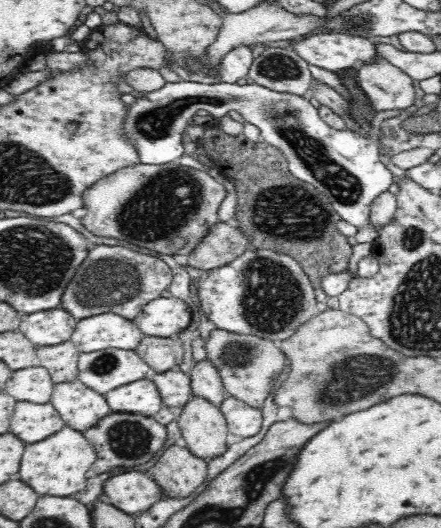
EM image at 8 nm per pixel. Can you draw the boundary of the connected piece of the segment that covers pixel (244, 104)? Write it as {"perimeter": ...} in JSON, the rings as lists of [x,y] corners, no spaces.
{"perimeter":[[[181,80],[180,83],[166,83],[165,87],[159,89],[159,91],[145,93],[143,97],[137,98],[136,103],[128,107],[126,120],[124,121],[124,133],[136,145],[141,163],[159,165],[177,161],[184,152],[184,139],[181,133],[187,127],[187,119],[191,119],[195,111],[199,111],[199,109],[205,109],[213,118],[225,117],[228,111],[234,109],[242,115],[244,122],[256,125],[260,129],[260,139],[281,151],[285,161],[287,161],[289,174],[295,175],[297,180],[314,185],[323,195],[326,195],[341,219],[357,228],[355,239],[359,243],[371,245],[377,243],[381,230],[375,228],[370,222],[370,207],[373,200],[383,191],[387,191],[389,185],[393,183],[391,171],[383,164],[381,151],[377,146],[377,141],[381,141],[379,135],[382,135],[379,131],[379,125],[384,119],[402,115],[402,111],[397,109],[379,111],[369,127],[371,137],[364,138],[357,132],[347,128],[333,129],[333,127],[327,125],[318,114],[318,109],[309,102],[308,96],[276,93],[255,83],[252,85],[237,85],[220,82],[205,85],[205,83]]]}

